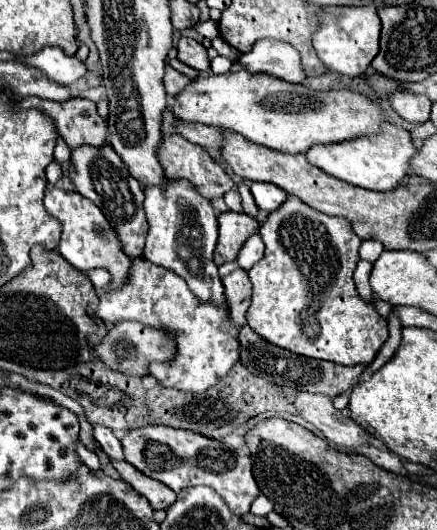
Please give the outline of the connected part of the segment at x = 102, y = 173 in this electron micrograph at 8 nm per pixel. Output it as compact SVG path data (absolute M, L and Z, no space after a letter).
M109 143L101 147L93 145L79 145L71 151L71 165L69 165L69 179L75 185L75 191L83 197L91 199L111 221L117 239L121 241L123 253L131 259L143 255L145 235L147 235L147 219L143 211L143 189L141 183L125 169L125 163Z

